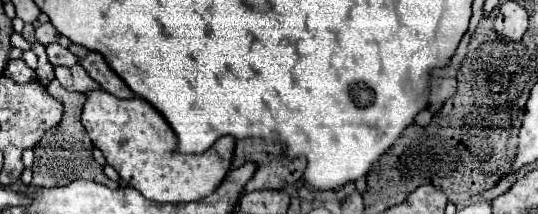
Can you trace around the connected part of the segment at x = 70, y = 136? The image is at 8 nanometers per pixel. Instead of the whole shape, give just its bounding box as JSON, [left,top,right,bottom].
[31,79,119,189]

